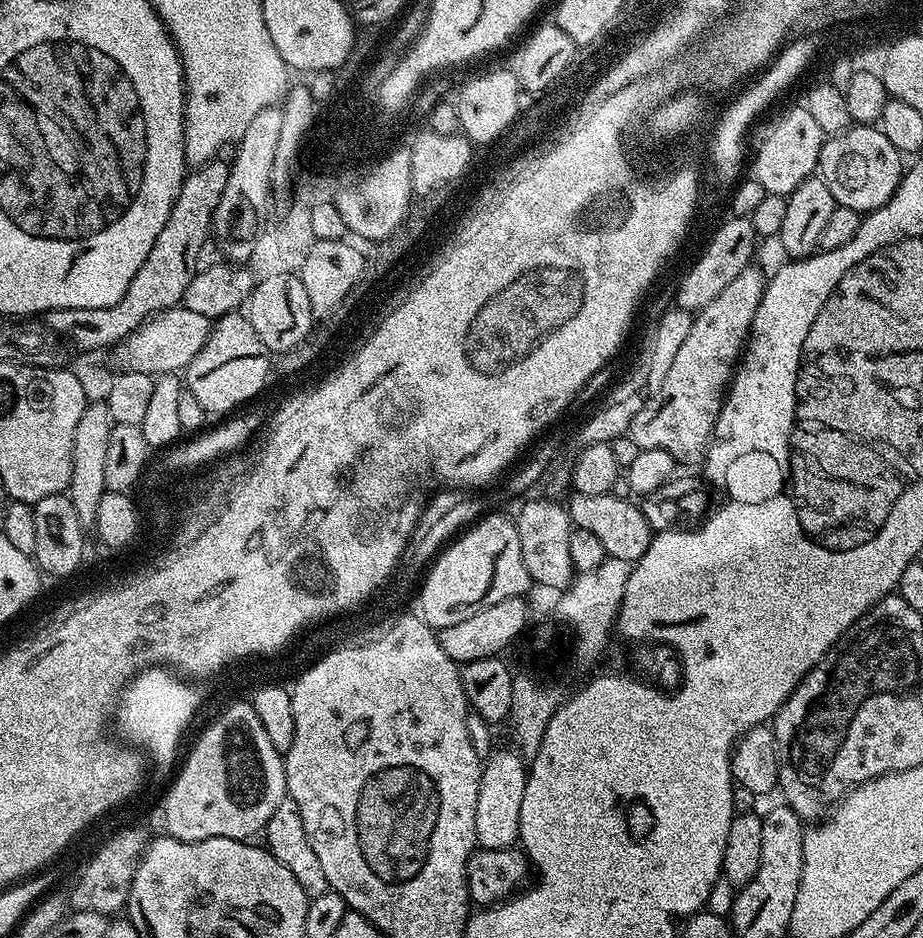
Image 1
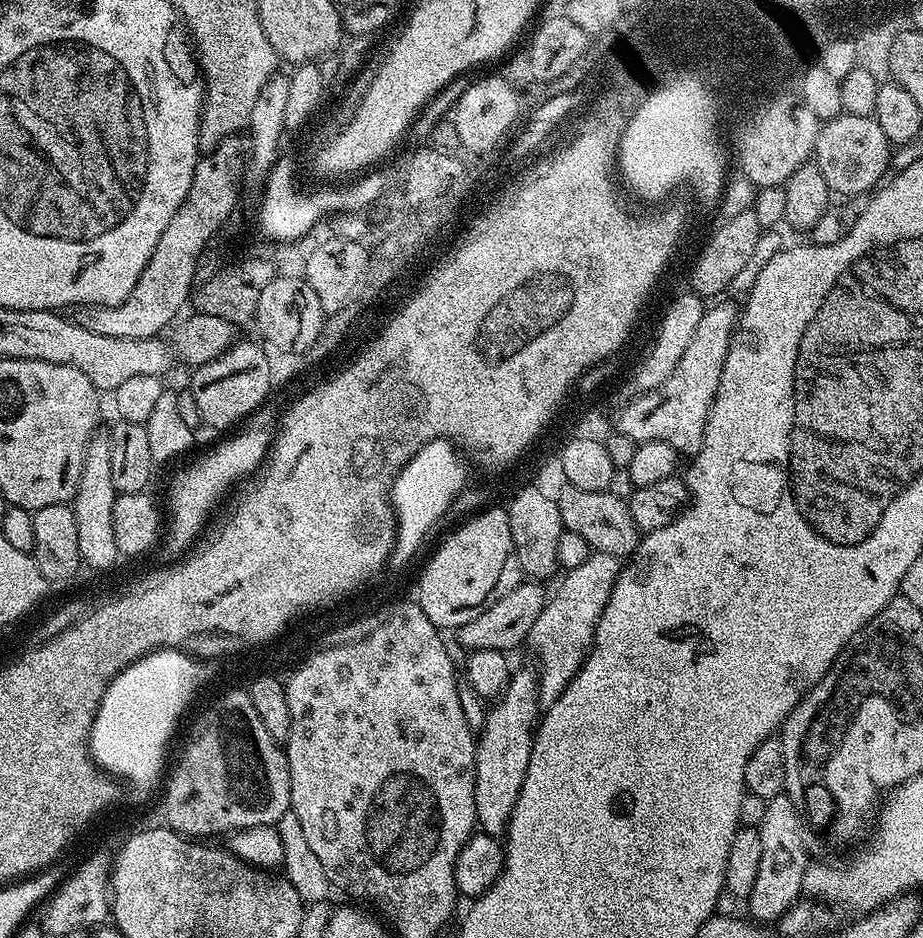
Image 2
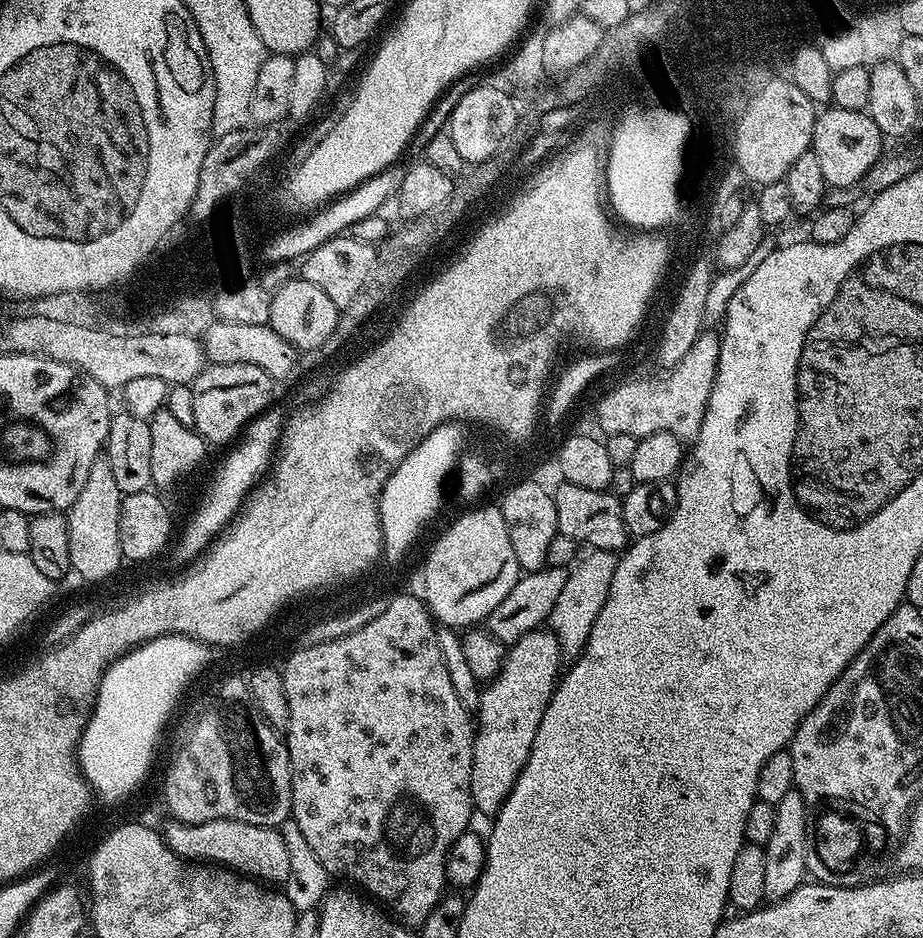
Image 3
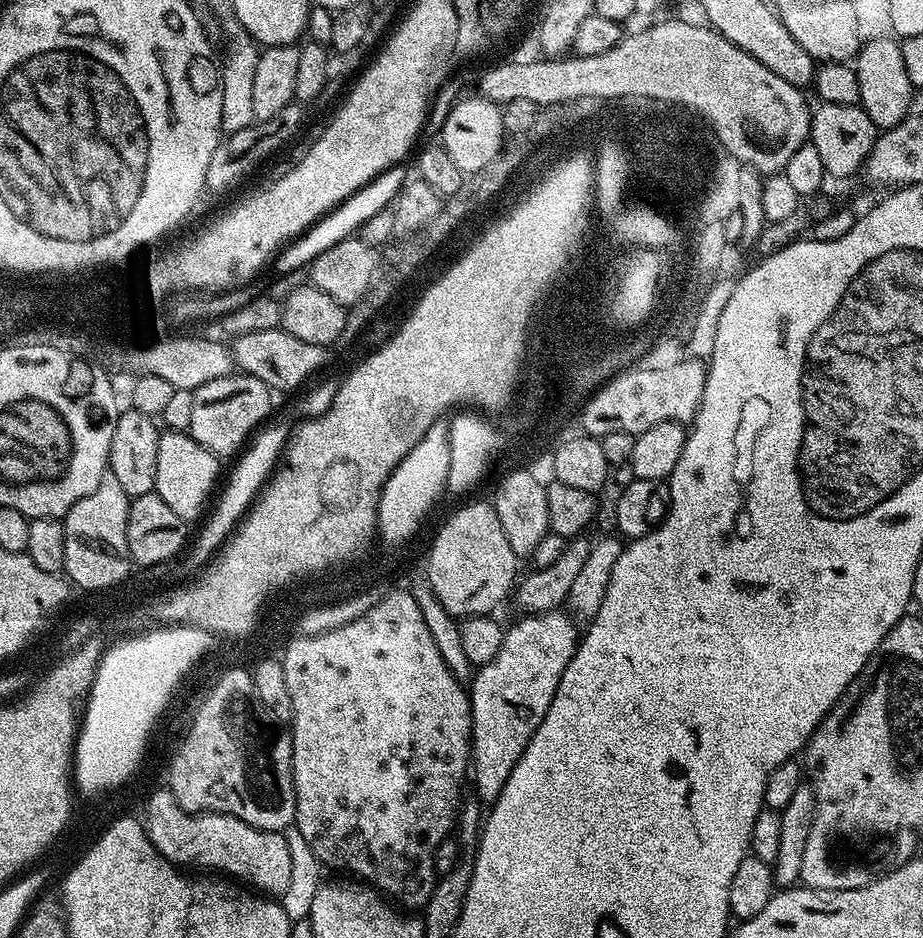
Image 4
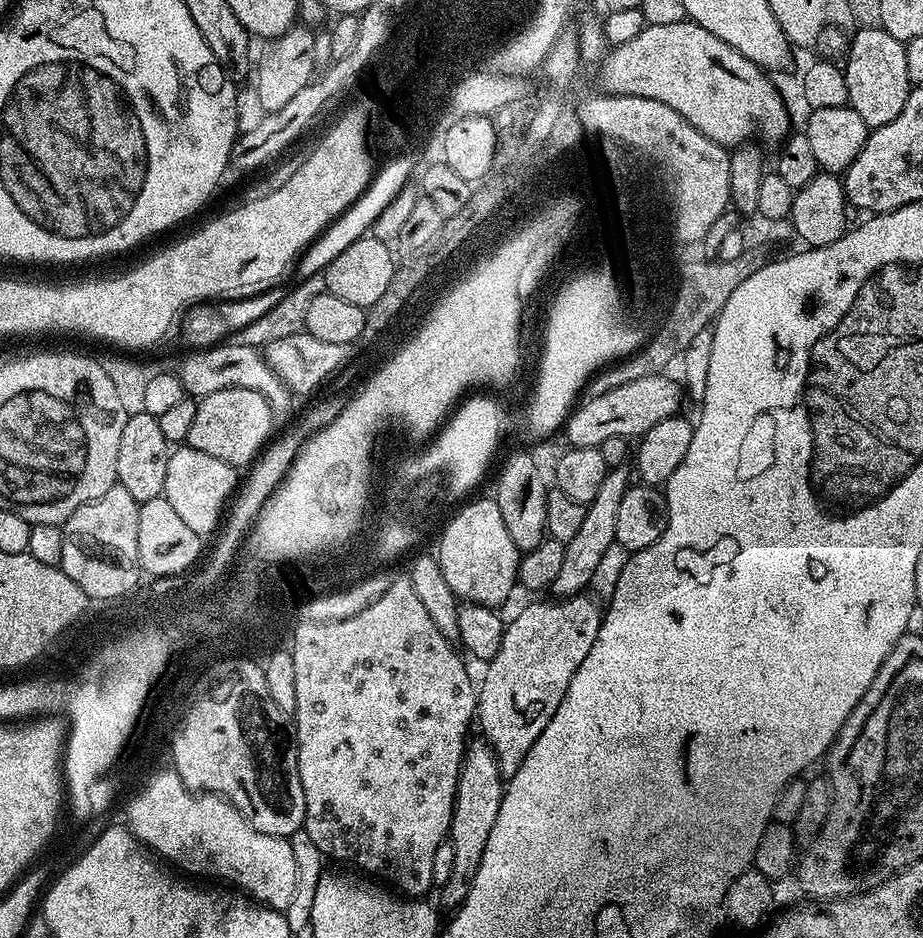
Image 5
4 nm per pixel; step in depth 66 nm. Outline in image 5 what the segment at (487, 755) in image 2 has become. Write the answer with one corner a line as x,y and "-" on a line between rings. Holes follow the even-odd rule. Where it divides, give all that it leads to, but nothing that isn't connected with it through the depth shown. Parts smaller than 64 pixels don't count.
584,595
528,604
505,623
498,650
487,661
488,669
481,680
479,677
476,694
479,735
492,748
497,765
519,764
544,729
546,714
560,703
574,670
596,640
602,608

